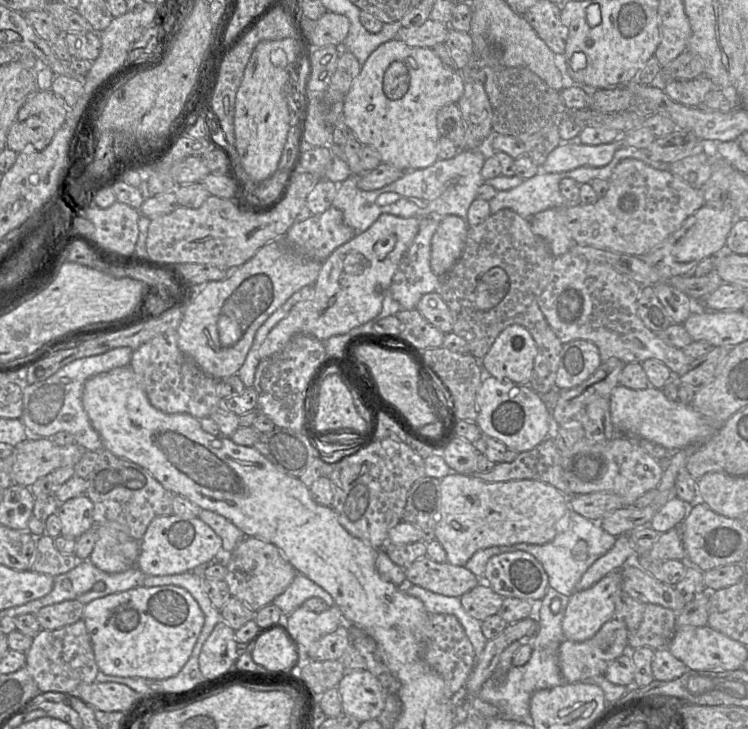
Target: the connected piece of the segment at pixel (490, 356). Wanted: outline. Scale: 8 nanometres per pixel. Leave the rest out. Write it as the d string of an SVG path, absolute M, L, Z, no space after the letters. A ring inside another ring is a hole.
M513 324L496 338L483 358L483 365L499 380L530 386L536 355L537 345L530 332Z

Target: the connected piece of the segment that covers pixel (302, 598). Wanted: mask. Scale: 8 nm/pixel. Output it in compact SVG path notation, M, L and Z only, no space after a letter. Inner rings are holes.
M297 573L292 583L273 600L272 604L280 608L284 619L313 597L321 598L328 607L335 605L334 599L328 592L303 574Z

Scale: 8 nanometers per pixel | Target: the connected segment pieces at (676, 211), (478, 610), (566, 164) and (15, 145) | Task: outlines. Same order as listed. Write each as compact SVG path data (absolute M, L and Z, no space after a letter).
M634 158L621 160L608 182L606 195L596 202L565 206L566 225L574 243L642 257L705 205L702 189Z
M481 581L476 587L462 595L460 602L467 614L483 621L498 613L503 599L488 584Z
M623 137L600 145L586 145L578 140L561 142L547 157L540 167L541 172L568 172L579 167L603 167L613 158L615 152L623 147Z
M51 90L36 91L20 107L13 124L8 130L6 147L17 154L24 150L44 150L63 124L67 109L62 99L57 97Z

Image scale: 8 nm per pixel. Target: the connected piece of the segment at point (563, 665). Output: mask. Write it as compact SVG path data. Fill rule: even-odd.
M613 617L604 623L594 636L583 642L564 639L559 647L559 667L566 682L581 682L593 676L604 675L613 660L629 651L628 634L626 625Z

